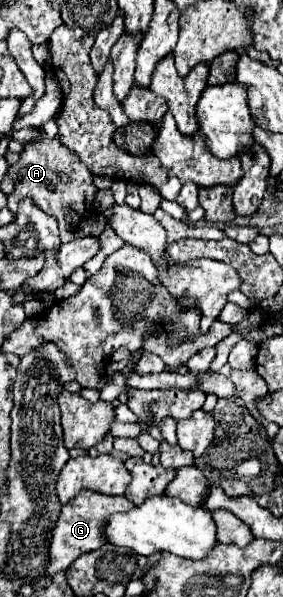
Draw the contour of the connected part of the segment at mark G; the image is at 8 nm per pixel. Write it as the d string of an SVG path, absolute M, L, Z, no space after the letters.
M81 491L73 503L67 503L61 509L57 527L53 529L53 539L51 539L51 547L49 547L49 567L47 573L51 577L55 577L57 573L67 571L69 565L73 565L73 561L83 555L89 553L93 549L99 549L101 545L105 545L105 535L101 535L101 527L105 525L105 519L109 519L109 515L117 513L117 511L129 511L135 505L129 503L129 499L125 497L109 497L109 495L101 495L95 491Z

